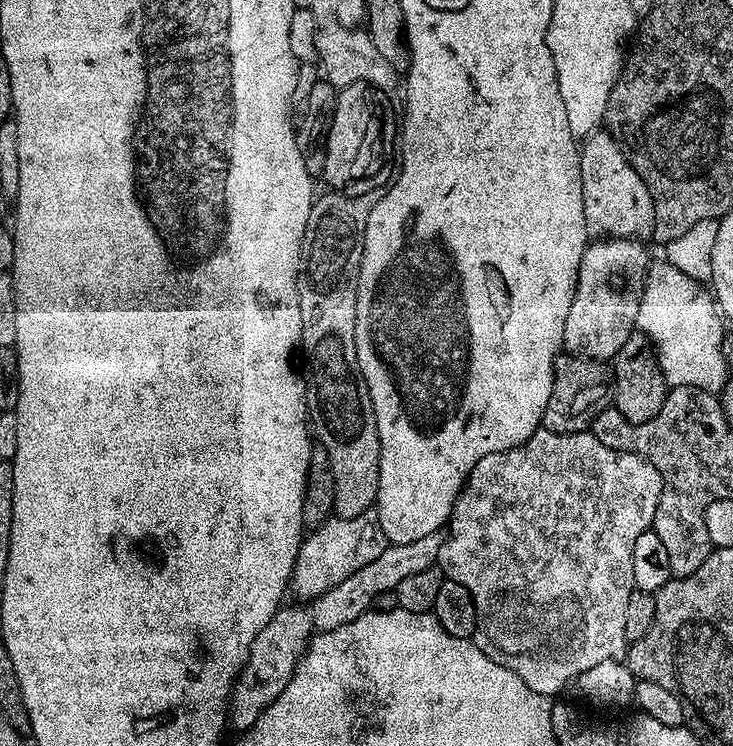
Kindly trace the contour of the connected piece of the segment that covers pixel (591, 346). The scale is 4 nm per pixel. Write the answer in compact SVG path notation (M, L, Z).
M600 238L589 243L582 254L582 262L576 279L574 302L570 314L566 314L563 347L573 356L584 356L588 360L611 361L622 350L622 342L633 335L638 318L638 306L644 293L644 279L648 277L650 259L648 252L636 238Z

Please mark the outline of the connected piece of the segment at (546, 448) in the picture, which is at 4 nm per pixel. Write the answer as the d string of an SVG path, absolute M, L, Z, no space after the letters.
M541 426L526 443L518 445L517 448L502 450L498 454L486 454L486 458L482 458L482 462L474 466L455 506L452 507L452 519L446 525L448 537L445 535L441 539L436 559L436 564L444 571L445 577L458 582L458 586L466 586L466 590L470 590L470 598L474 598L478 614L474 642L478 650L494 658L494 662L514 670L514 674L518 674L518 678L522 678L522 682L526 682L530 690L549 698L559 697L556 695L567 684L569 687L592 666L623 657L629 643L626 638L626 606L630 602L630 594L636 588L634 542L642 533L651 529L663 489L662 474L654 470L651 462L633 452L602 446L602 442L598 442L598 438L594 438L591 431L558 434Z

